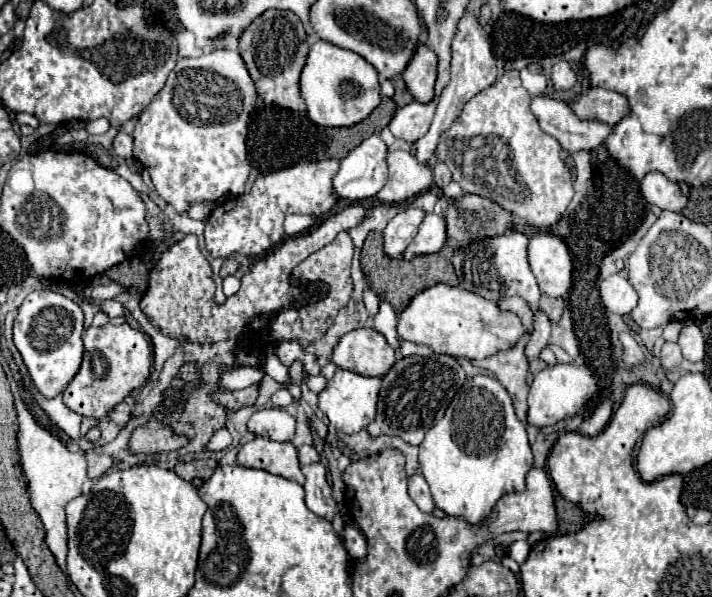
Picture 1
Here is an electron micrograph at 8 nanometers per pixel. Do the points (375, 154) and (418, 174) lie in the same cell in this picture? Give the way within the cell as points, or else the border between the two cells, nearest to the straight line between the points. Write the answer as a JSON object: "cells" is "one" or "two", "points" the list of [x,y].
{"cells":"two","points":[[375,199],[375,196],[386,186],[386,183],[388,182],[388,168],[386,163],[387,153]]}

